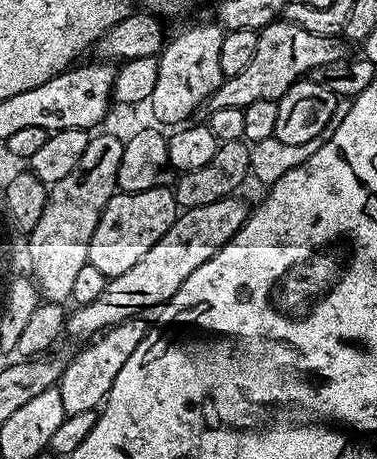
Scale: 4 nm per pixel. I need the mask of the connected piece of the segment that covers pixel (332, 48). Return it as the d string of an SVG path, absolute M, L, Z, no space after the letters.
M272 22L258 32L252 62L242 72L236 73L236 77L223 78L222 84L210 94L209 110L244 108L252 105L252 101L265 99L277 101L297 79L309 76L312 69L339 62L343 58L342 47L341 38L319 37L316 33L308 33L308 29L300 29L295 23Z

